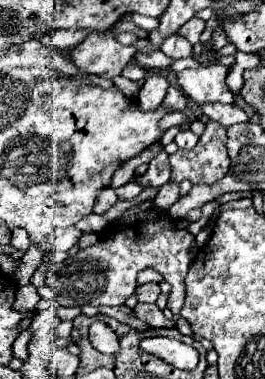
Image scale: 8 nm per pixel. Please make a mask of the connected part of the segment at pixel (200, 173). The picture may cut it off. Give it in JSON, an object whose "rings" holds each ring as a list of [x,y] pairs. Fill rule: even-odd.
{"rings":[[[207,121],[207,129],[193,149],[179,149],[169,155],[169,163],[173,167],[171,183],[181,183],[183,179],[189,179],[191,183],[211,185],[223,179],[229,169],[225,141],[225,127],[215,121]]]}

